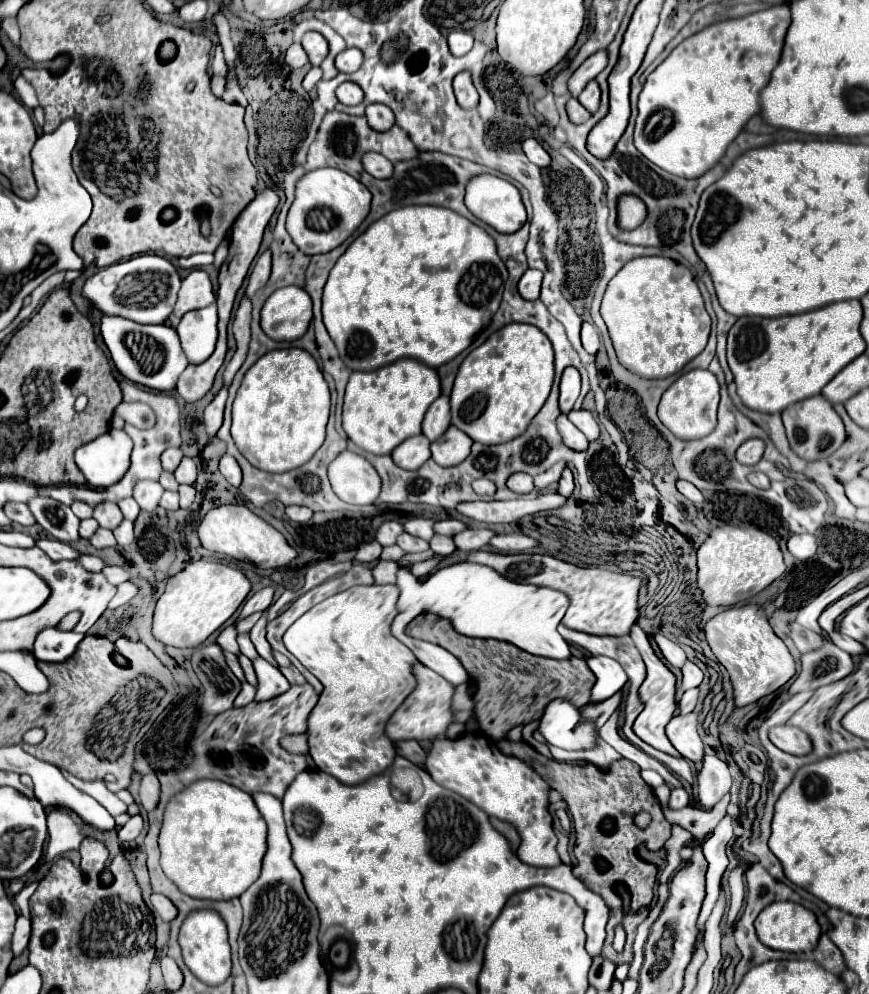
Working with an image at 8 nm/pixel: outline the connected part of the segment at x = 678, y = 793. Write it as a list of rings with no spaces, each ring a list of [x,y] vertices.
[[[674,788],[670,794],[670,800],[668,800],[668,808],[678,810],[678,808],[686,808],[688,804],[690,804],[688,792],[684,788]]]

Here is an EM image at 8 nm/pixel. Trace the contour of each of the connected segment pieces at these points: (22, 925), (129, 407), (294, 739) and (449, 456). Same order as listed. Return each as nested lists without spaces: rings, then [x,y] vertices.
[[[18,916],[16,932],[14,932],[14,940],[12,940],[12,952],[14,952],[14,956],[22,954],[22,950],[28,944],[28,938],[30,938],[30,918]]]
[[[122,402],[118,408],[116,408],[116,414],[122,416],[126,422],[134,424],[136,428],[152,428],[156,424],[156,416],[154,416],[154,410],[146,404],[128,404],[128,402]]]
[[[298,734],[298,736],[286,736],[286,738],[282,740],[282,746],[284,746],[288,752],[294,752],[294,754],[308,754],[306,734]]]
[[[450,426],[442,438],[432,442],[432,458],[440,466],[456,466],[468,458],[472,444],[474,440],[468,434]]]

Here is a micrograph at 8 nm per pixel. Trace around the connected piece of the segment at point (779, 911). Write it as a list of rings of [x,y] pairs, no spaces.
[[[772,902],[756,918],[756,932],[768,948],[808,952],[820,938],[820,924],[810,910],[796,902]]]

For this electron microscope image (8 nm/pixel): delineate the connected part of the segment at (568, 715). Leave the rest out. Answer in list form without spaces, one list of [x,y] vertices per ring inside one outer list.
[[[552,700],[540,718],[540,734],[544,740],[556,740],[558,748],[564,750],[586,750],[596,742],[596,734],[590,724],[576,728],[580,720],[580,710],[568,700]]]

